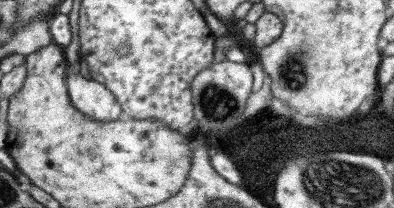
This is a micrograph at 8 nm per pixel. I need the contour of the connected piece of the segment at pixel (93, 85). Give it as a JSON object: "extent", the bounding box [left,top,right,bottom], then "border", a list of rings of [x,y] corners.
{"extent":[68,69,124,122],"border":[[[68,69],[70,97],[83,114],[99,122],[111,122],[124,116],[122,103],[102,82]]]}

